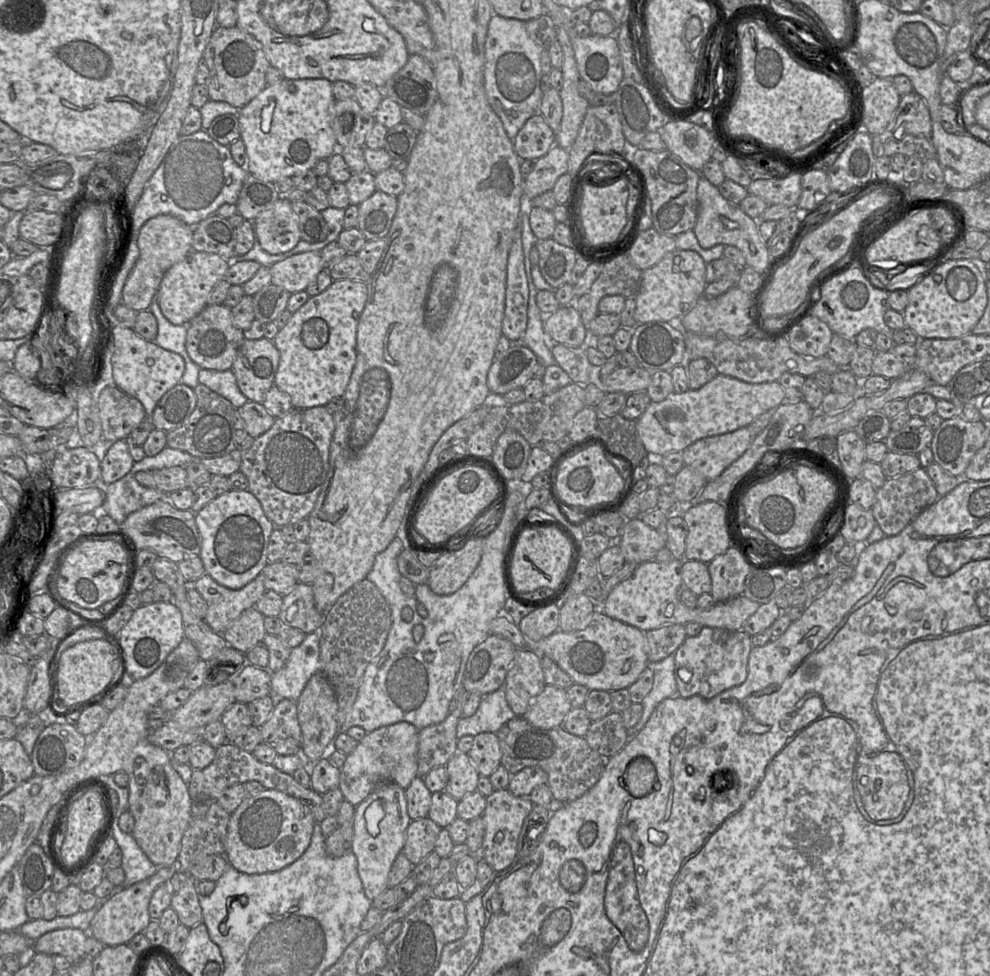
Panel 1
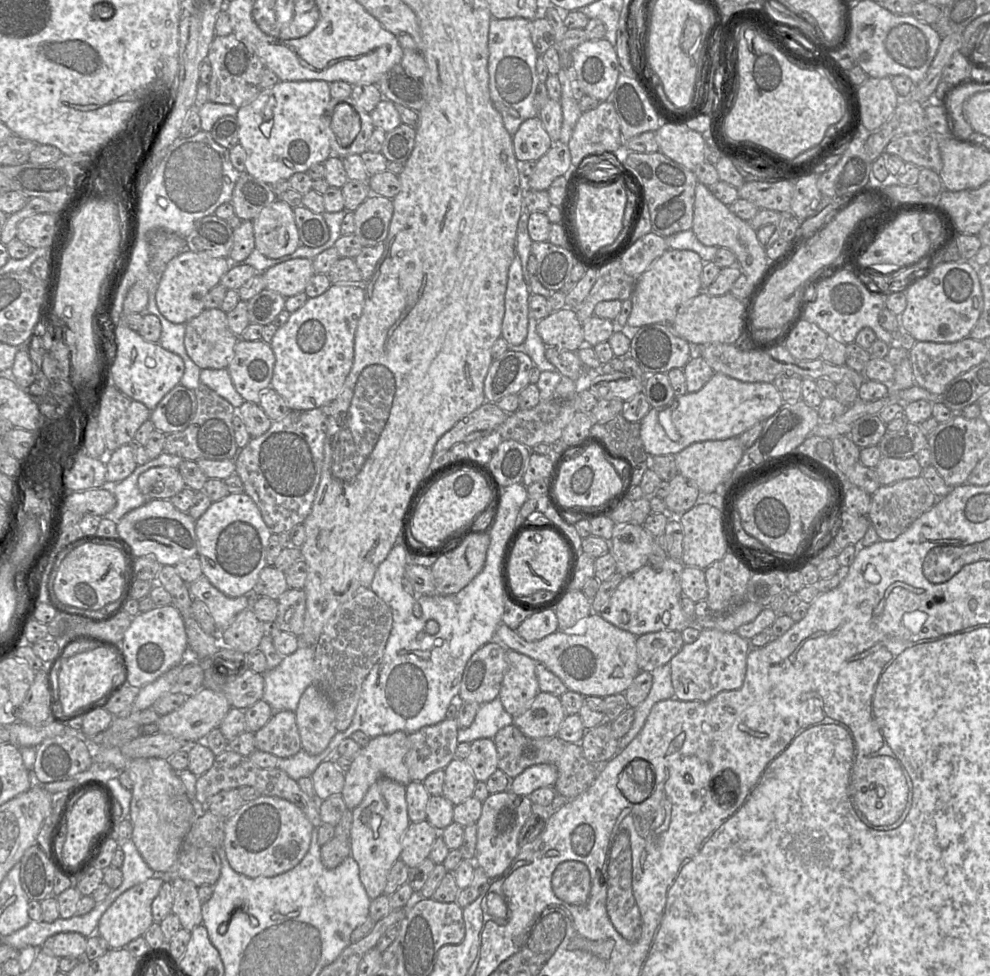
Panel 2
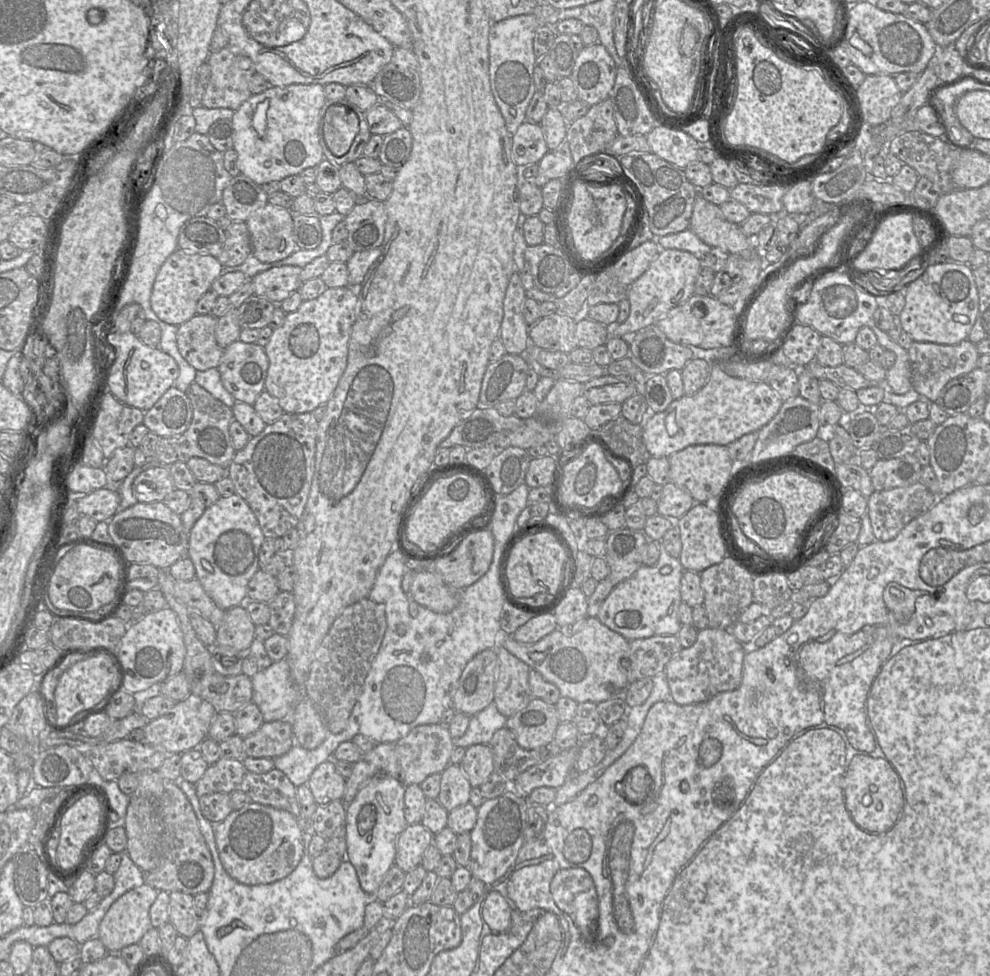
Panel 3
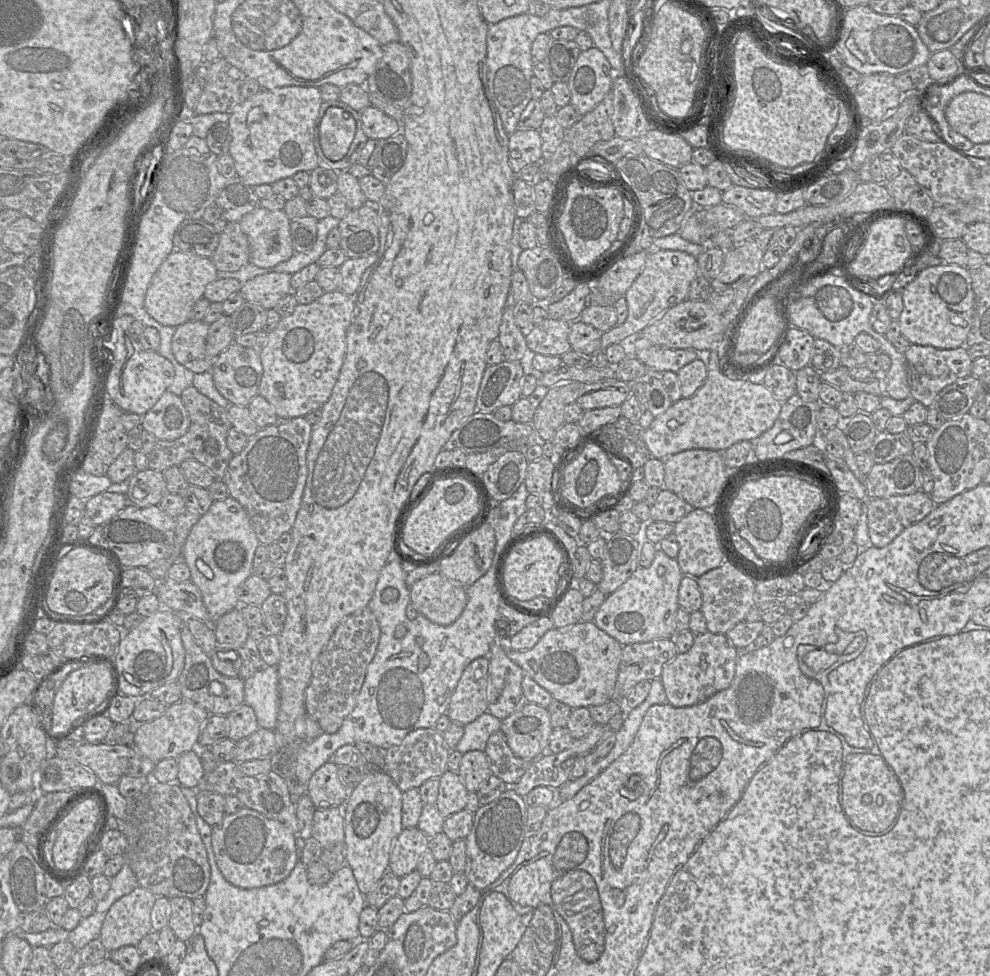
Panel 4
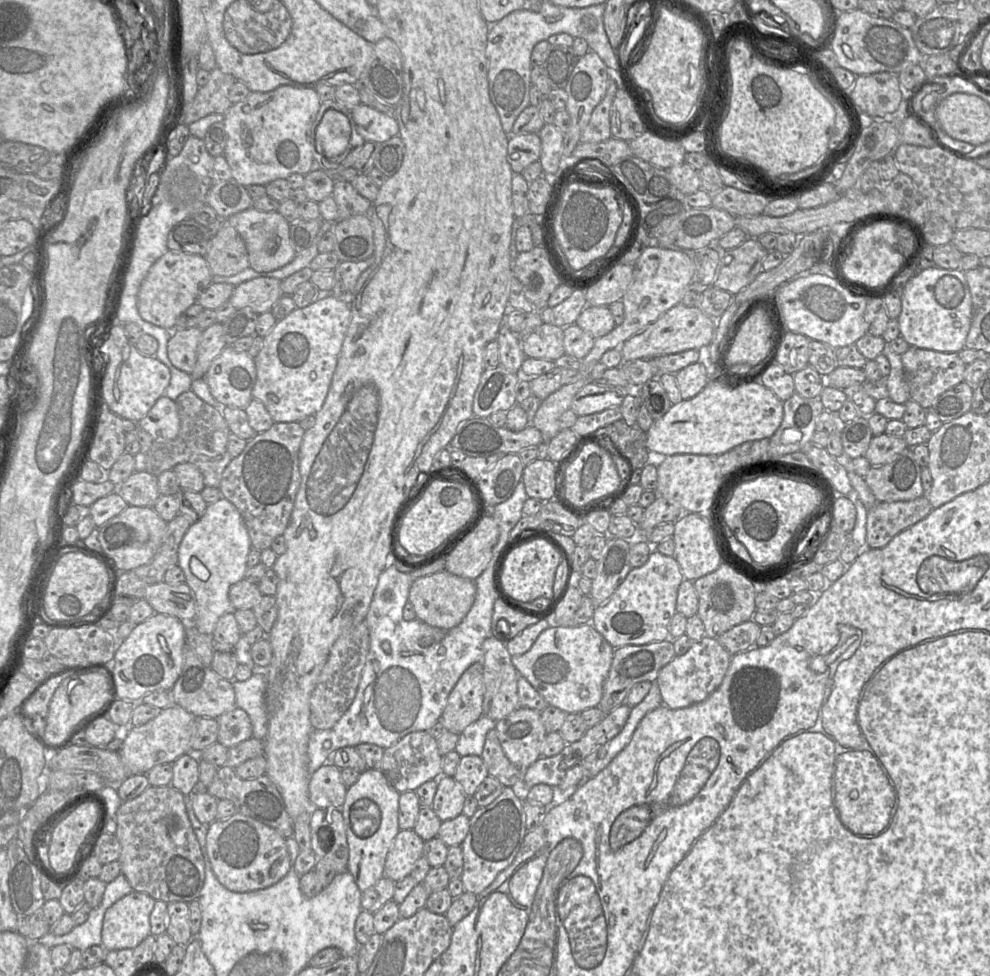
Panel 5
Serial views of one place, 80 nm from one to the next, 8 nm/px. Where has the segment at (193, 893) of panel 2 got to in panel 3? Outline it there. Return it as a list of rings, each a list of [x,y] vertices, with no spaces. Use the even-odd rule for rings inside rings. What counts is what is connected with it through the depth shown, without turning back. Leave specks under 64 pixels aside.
[[[173,891],[169,895],[169,922],[179,935],[185,938],[192,937],[199,930],[199,916],[194,908],[194,896],[181,891]]]

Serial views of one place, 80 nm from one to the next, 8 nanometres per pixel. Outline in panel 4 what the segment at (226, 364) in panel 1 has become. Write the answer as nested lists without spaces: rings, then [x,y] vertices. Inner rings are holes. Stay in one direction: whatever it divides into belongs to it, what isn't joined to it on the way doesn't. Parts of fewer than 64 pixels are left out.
[[[186,321],[175,328],[172,352],[175,359],[195,374],[210,371],[215,359],[207,355],[206,338],[210,324]]]

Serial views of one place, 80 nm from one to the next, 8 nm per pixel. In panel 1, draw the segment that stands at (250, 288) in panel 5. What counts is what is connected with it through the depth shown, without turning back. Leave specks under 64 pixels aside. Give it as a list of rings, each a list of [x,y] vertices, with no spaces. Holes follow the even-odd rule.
[[[320,251],[294,254],[271,267],[271,283],[294,294],[307,289],[318,274],[325,269]]]

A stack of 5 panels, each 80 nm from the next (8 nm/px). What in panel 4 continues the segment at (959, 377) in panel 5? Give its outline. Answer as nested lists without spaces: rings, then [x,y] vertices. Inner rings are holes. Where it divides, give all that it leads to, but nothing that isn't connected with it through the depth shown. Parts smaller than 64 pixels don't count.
[[[911,344],[904,353],[907,362],[908,382],[910,395],[929,407],[937,394],[946,386],[954,383],[959,378],[971,375],[973,360],[963,345],[954,349],[940,349],[930,345]]]

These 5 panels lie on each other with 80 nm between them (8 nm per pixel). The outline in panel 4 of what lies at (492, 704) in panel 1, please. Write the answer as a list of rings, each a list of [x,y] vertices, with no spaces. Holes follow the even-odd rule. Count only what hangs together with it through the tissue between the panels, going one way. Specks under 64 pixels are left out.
[[[485,712],[464,726],[464,734],[455,749],[463,754],[472,750],[485,751],[488,738],[500,728],[501,720]]]

